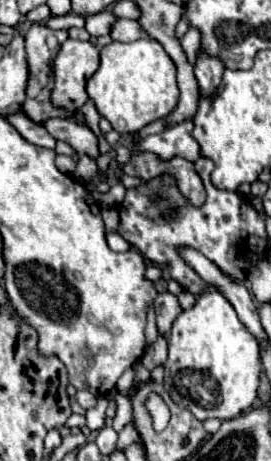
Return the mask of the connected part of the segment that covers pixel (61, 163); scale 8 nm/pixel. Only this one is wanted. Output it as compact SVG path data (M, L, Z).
M57 156L57 168L59 168L63 174L73 174L75 168L77 168L77 162L75 162L75 158L71 158L71 156Z

